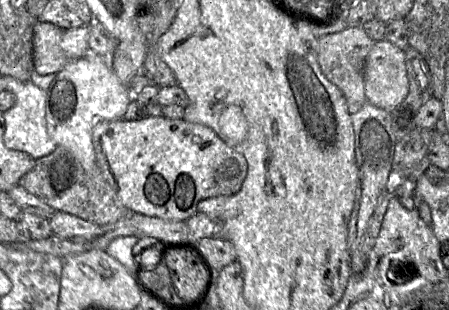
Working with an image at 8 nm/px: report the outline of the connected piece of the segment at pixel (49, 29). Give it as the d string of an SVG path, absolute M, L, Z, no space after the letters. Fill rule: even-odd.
M37 21L33 29L33 61L39 75L58 73L69 59L60 46L63 30L56 25Z

